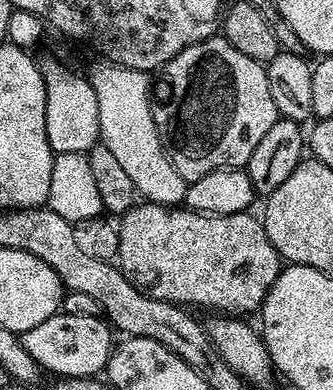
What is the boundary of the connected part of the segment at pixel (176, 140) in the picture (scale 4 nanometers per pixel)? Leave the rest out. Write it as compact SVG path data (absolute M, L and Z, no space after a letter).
M210 35L205 41L179 51L175 59L161 66L156 77L151 85L155 127L175 171L183 175L186 183L216 169L248 166L251 151L255 151L260 139L267 135L271 125L279 118L275 99L271 99L271 83L267 83L265 65L235 51L235 47L231 47L223 35Z

